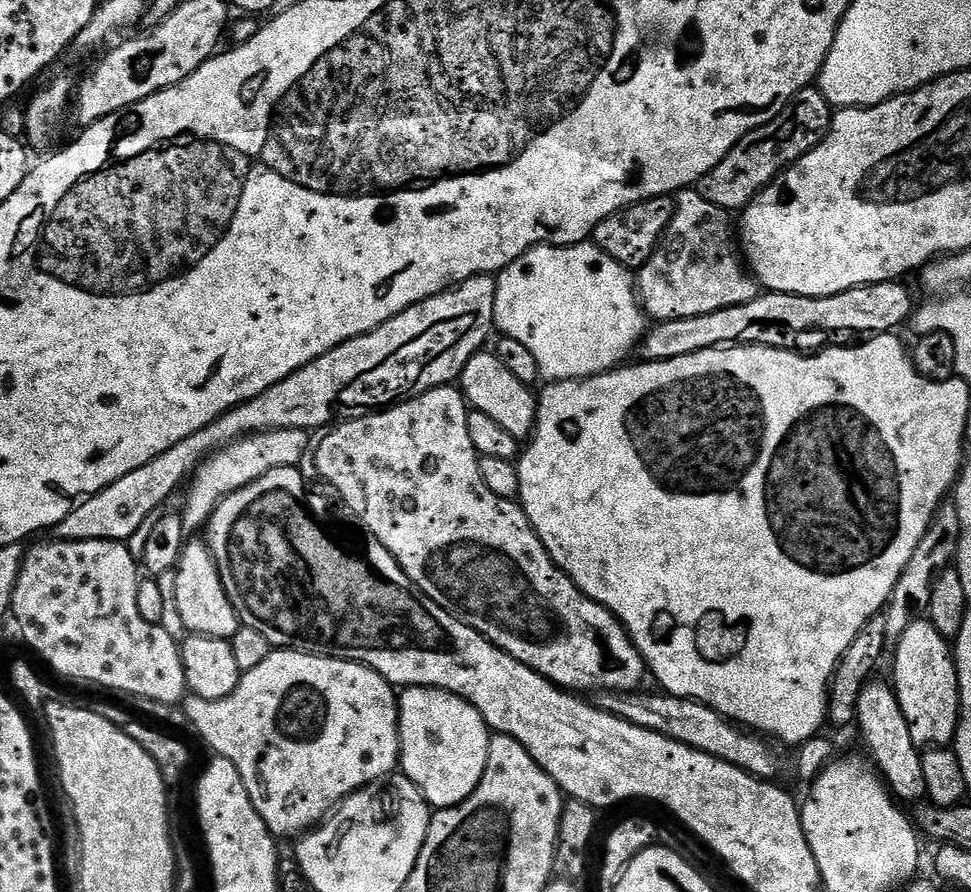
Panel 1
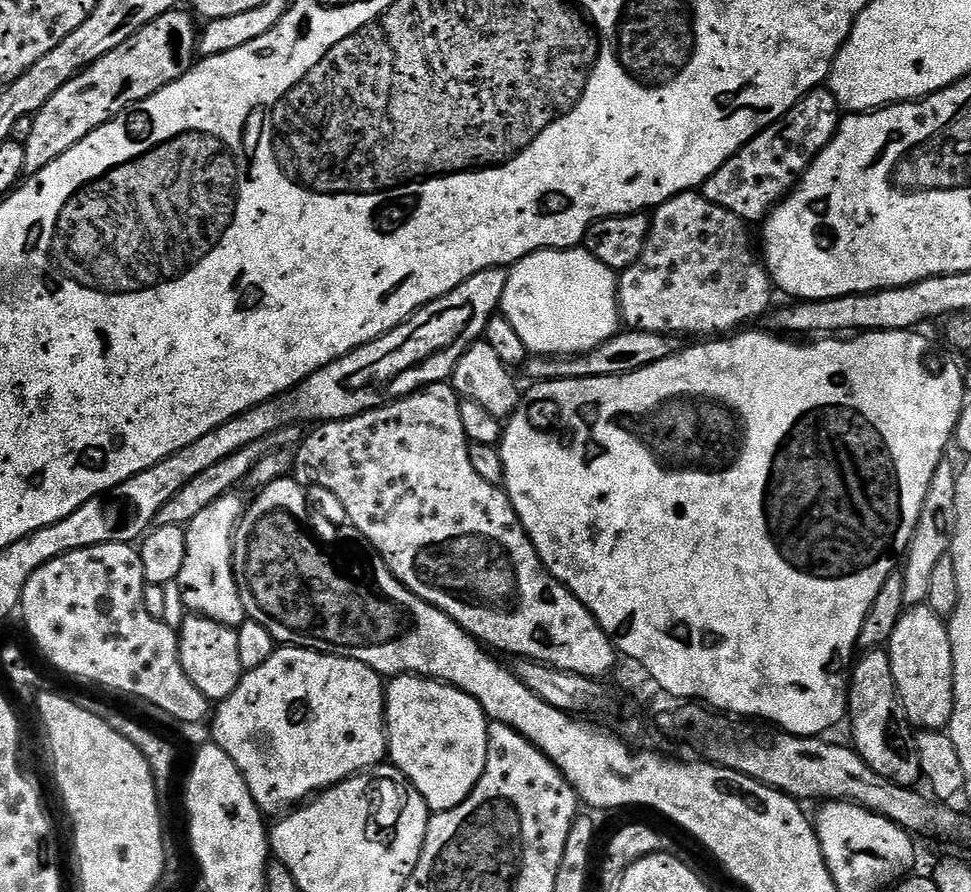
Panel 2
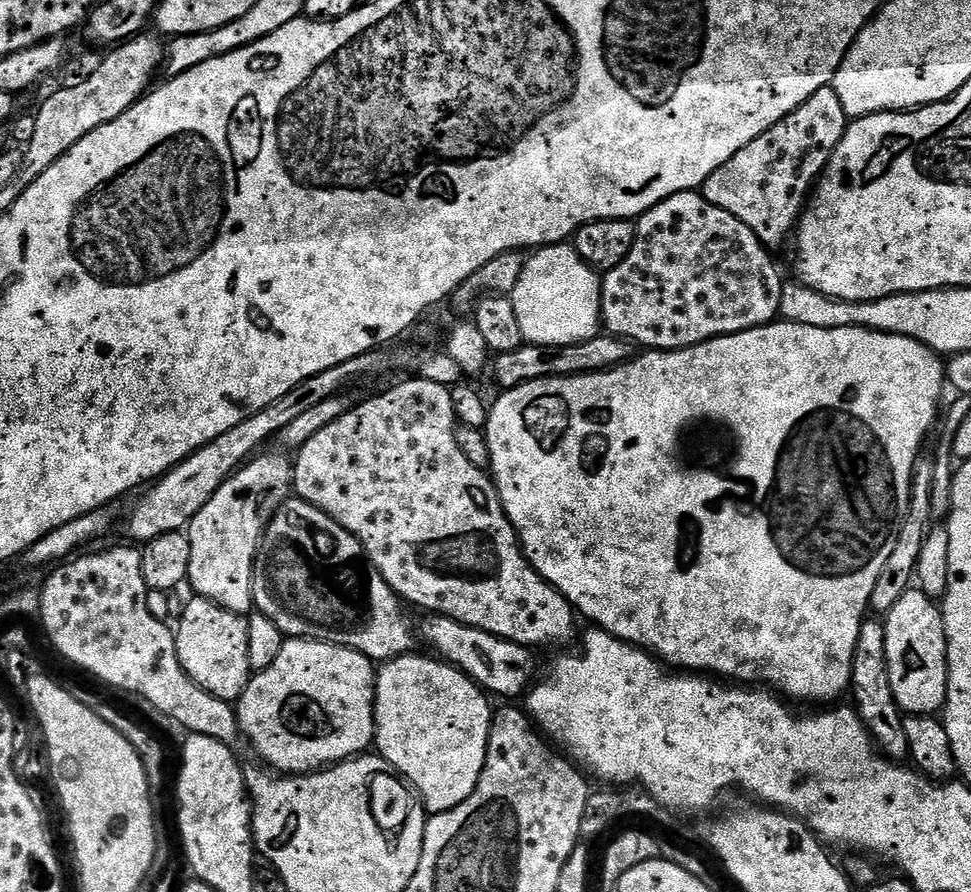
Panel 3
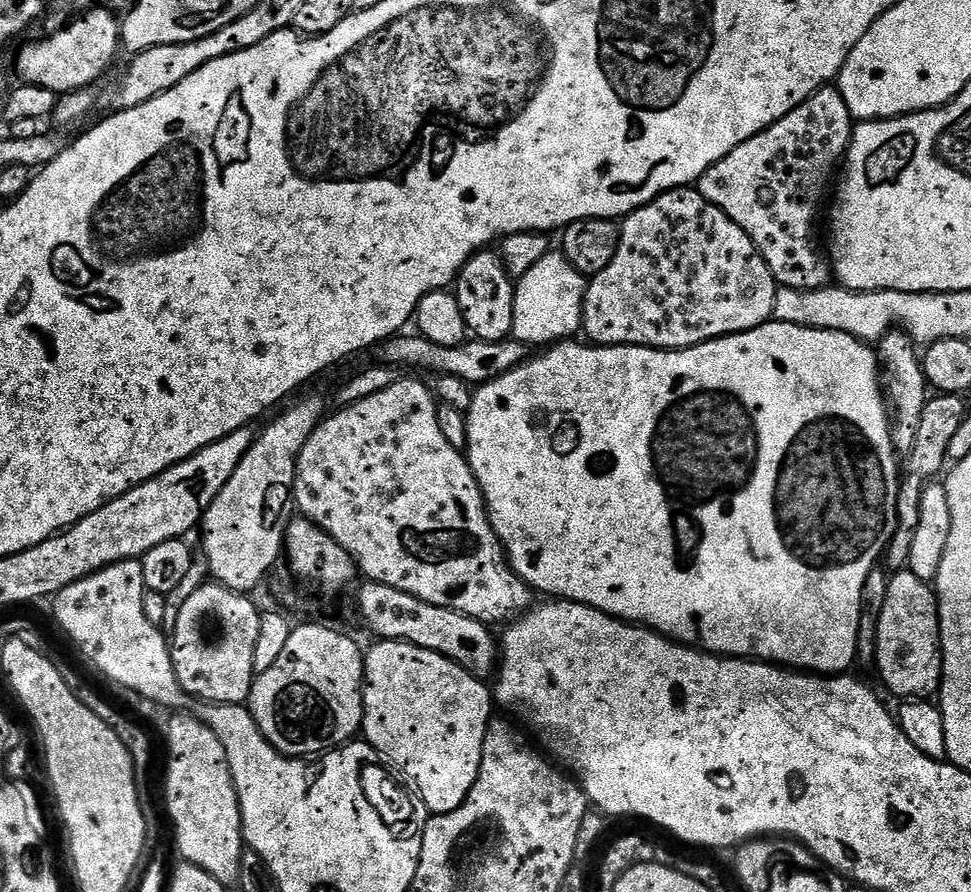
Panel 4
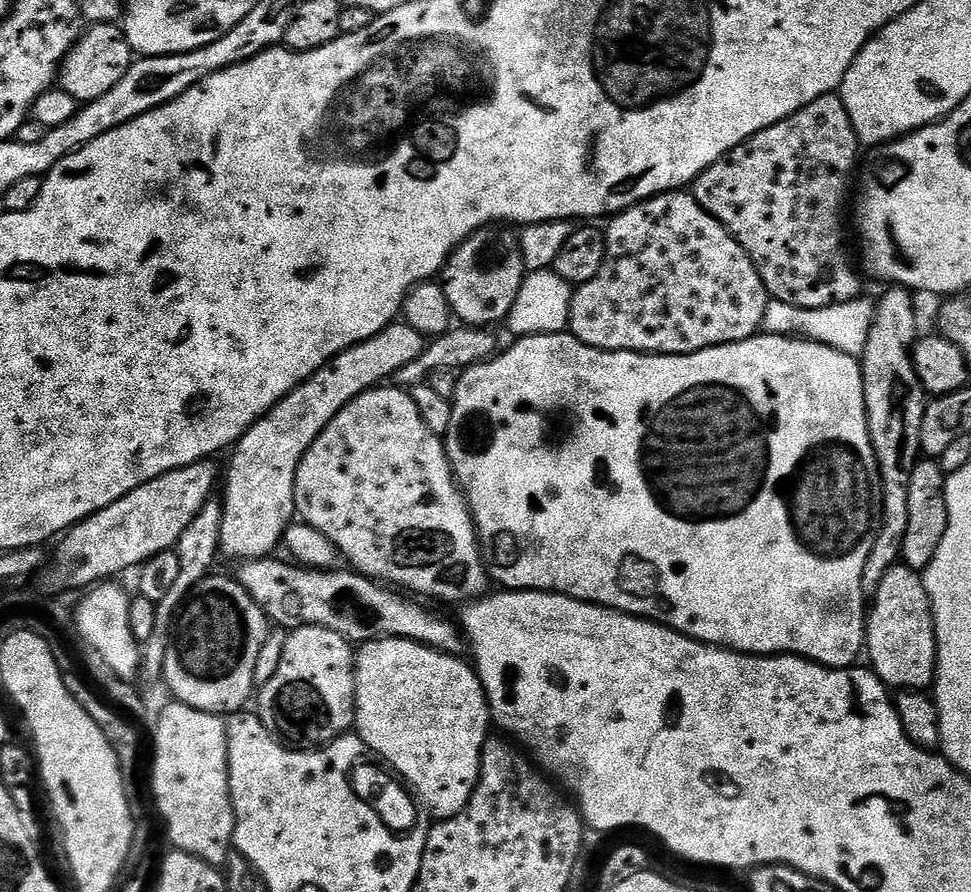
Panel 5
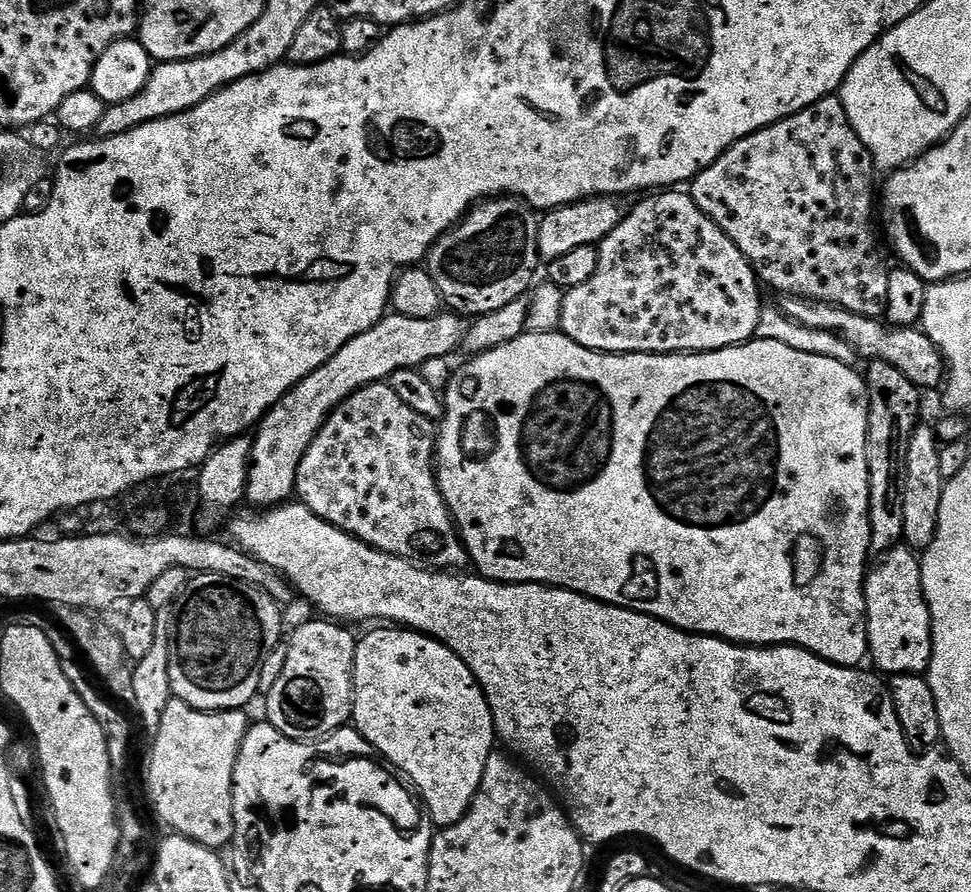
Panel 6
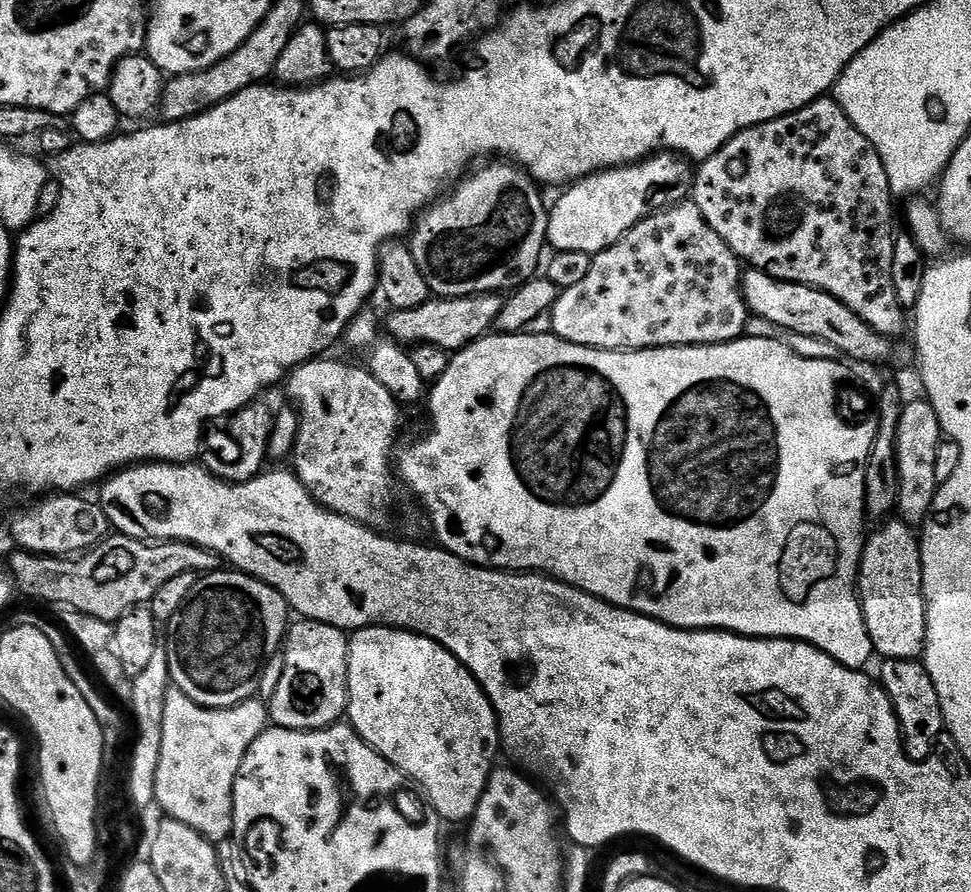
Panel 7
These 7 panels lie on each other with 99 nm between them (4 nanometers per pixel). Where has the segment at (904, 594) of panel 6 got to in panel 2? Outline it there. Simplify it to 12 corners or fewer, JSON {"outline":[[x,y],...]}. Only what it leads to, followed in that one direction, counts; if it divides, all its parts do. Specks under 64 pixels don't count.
{"outline":[[909,607],[886,651],[913,729],[954,714],[945,617]]}

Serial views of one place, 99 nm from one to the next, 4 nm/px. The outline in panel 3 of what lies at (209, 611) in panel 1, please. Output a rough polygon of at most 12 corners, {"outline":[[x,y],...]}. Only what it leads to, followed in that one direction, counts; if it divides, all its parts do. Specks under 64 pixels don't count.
{"outline":[[256,454],[198,510],[187,583],[253,611],[266,522],[293,461]]}

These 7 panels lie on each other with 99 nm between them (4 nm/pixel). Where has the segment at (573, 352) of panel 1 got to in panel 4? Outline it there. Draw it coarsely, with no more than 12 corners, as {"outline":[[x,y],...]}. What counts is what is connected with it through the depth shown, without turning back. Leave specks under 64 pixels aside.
{"outline":[[549,250],[515,281],[512,336],[581,331],[586,277]]}

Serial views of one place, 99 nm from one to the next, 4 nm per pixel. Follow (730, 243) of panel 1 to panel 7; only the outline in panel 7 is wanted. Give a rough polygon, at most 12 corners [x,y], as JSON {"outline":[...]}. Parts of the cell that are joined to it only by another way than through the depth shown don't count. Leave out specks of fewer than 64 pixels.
{"outline":[[694,202],[592,256],[551,310],[603,352],[726,344],[742,262]]}

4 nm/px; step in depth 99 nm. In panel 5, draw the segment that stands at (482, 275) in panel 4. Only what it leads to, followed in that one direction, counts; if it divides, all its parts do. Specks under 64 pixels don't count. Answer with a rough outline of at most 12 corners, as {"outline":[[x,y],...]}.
{"outline":[[481,228],[442,287],[469,328],[503,325],[526,275],[519,235]]}

